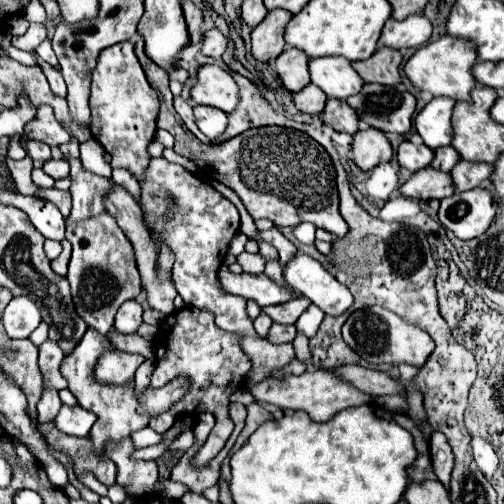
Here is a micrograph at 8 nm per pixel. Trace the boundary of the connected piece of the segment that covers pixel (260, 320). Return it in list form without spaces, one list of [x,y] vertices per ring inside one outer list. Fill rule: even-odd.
[[[260,314],[260,316],[256,318],[256,322],[254,322],[254,328],[256,328],[256,332],[258,332],[260,338],[268,338],[270,326],[272,326],[272,318],[266,316],[266,314]]]

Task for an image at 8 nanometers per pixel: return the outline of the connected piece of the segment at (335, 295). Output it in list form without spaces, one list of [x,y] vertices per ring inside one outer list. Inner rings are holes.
[[[298,252],[284,266],[284,278],[294,290],[320,306],[324,314],[338,316],[354,302],[350,290],[344,284],[340,284],[328,270],[324,270],[318,260],[302,252]]]

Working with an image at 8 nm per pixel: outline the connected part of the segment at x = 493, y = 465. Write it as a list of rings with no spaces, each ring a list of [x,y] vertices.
[[[472,436],[472,442],[470,444],[472,444],[474,462],[490,478],[494,474],[494,470],[498,468],[498,456],[496,456],[492,444],[484,436]]]

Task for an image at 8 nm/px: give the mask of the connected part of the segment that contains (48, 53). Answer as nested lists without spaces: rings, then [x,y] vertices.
[[[46,38],[46,40],[36,48],[36,54],[38,54],[42,60],[46,60],[50,66],[58,68],[58,60],[56,60],[56,54],[54,54],[54,50],[52,50],[52,46],[50,46],[50,40],[48,40],[48,38]]]

